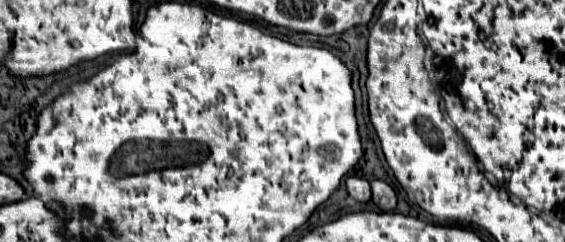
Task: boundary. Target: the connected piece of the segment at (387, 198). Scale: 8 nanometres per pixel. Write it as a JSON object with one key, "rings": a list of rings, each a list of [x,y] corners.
{"rings":[[[375,180],[375,182],[371,182],[371,190],[373,190],[373,202],[381,210],[391,212],[397,206],[397,194],[395,194],[395,190],[387,182]]]}

